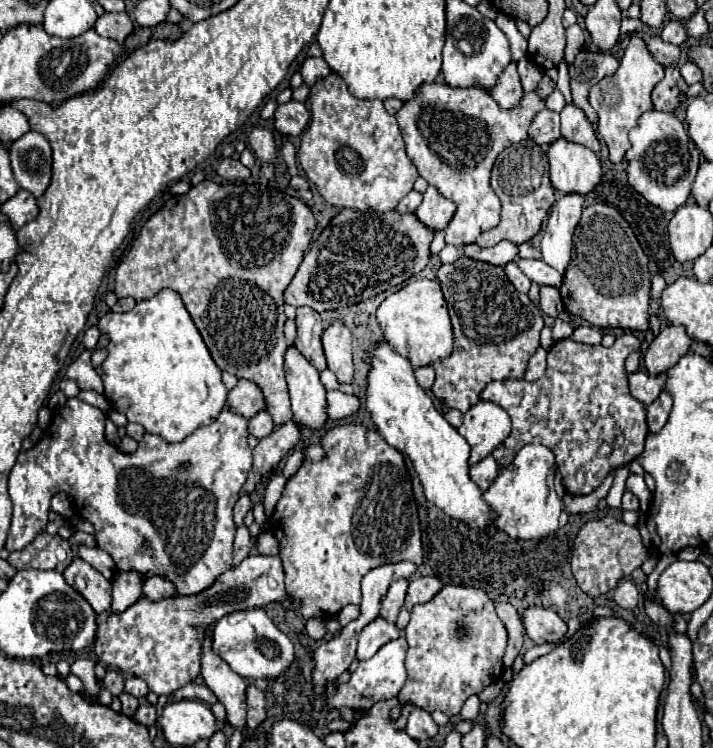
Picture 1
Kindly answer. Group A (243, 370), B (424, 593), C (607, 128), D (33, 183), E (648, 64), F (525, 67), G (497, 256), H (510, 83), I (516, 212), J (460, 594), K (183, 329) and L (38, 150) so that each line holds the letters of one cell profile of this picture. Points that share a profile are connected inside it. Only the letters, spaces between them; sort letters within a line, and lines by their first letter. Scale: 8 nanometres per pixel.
A
B
C E
D L
F
G
H
I
J
K

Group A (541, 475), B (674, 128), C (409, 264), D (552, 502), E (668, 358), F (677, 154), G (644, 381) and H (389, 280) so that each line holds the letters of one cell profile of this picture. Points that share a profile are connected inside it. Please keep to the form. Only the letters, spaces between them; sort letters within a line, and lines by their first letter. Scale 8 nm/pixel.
A D
B F
C H
E
G

